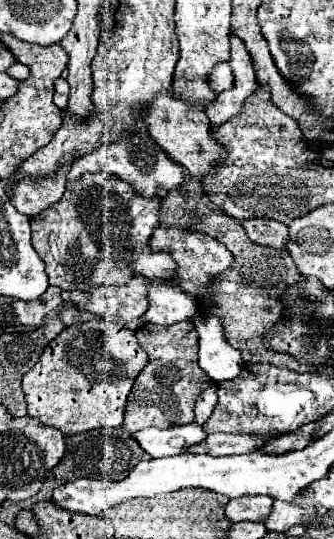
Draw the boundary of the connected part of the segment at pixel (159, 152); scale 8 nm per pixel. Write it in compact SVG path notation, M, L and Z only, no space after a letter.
M131 135L131 141L109 141L101 149L79 157L71 165L69 179L77 179L83 173L97 173L97 171L109 171L109 173L121 177L123 181L127 181L133 187L133 191L139 197L145 197L145 199L159 199L159 195L157 195L159 189L165 189L165 191L181 189L181 185L185 181L183 167L179 163L175 163L171 157L167 157L167 153L163 149L159 149L159 145L155 141L151 141L151 137L139 137L139 135Z

